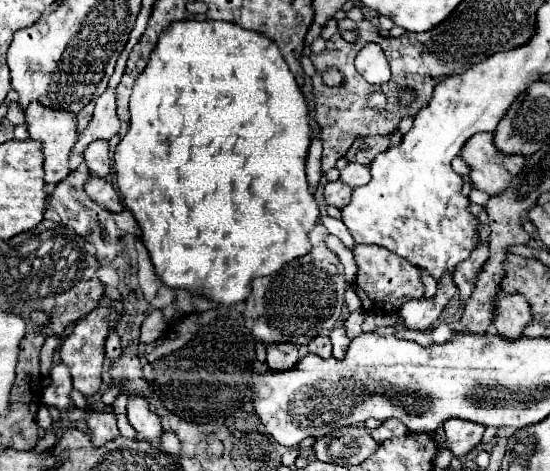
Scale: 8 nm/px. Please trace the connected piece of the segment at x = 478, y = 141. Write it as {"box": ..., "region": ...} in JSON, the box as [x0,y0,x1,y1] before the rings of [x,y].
{"box":[460,134,524,196],"region":[[[478,134],[474,140],[468,140],[460,154],[466,164],[472,168],[470,180],[478,190],[488,192],[490,196],[502,194],[510,180],[522,170],[524,156],[508,156],[498,152],[494,146],[494,134]]]}

